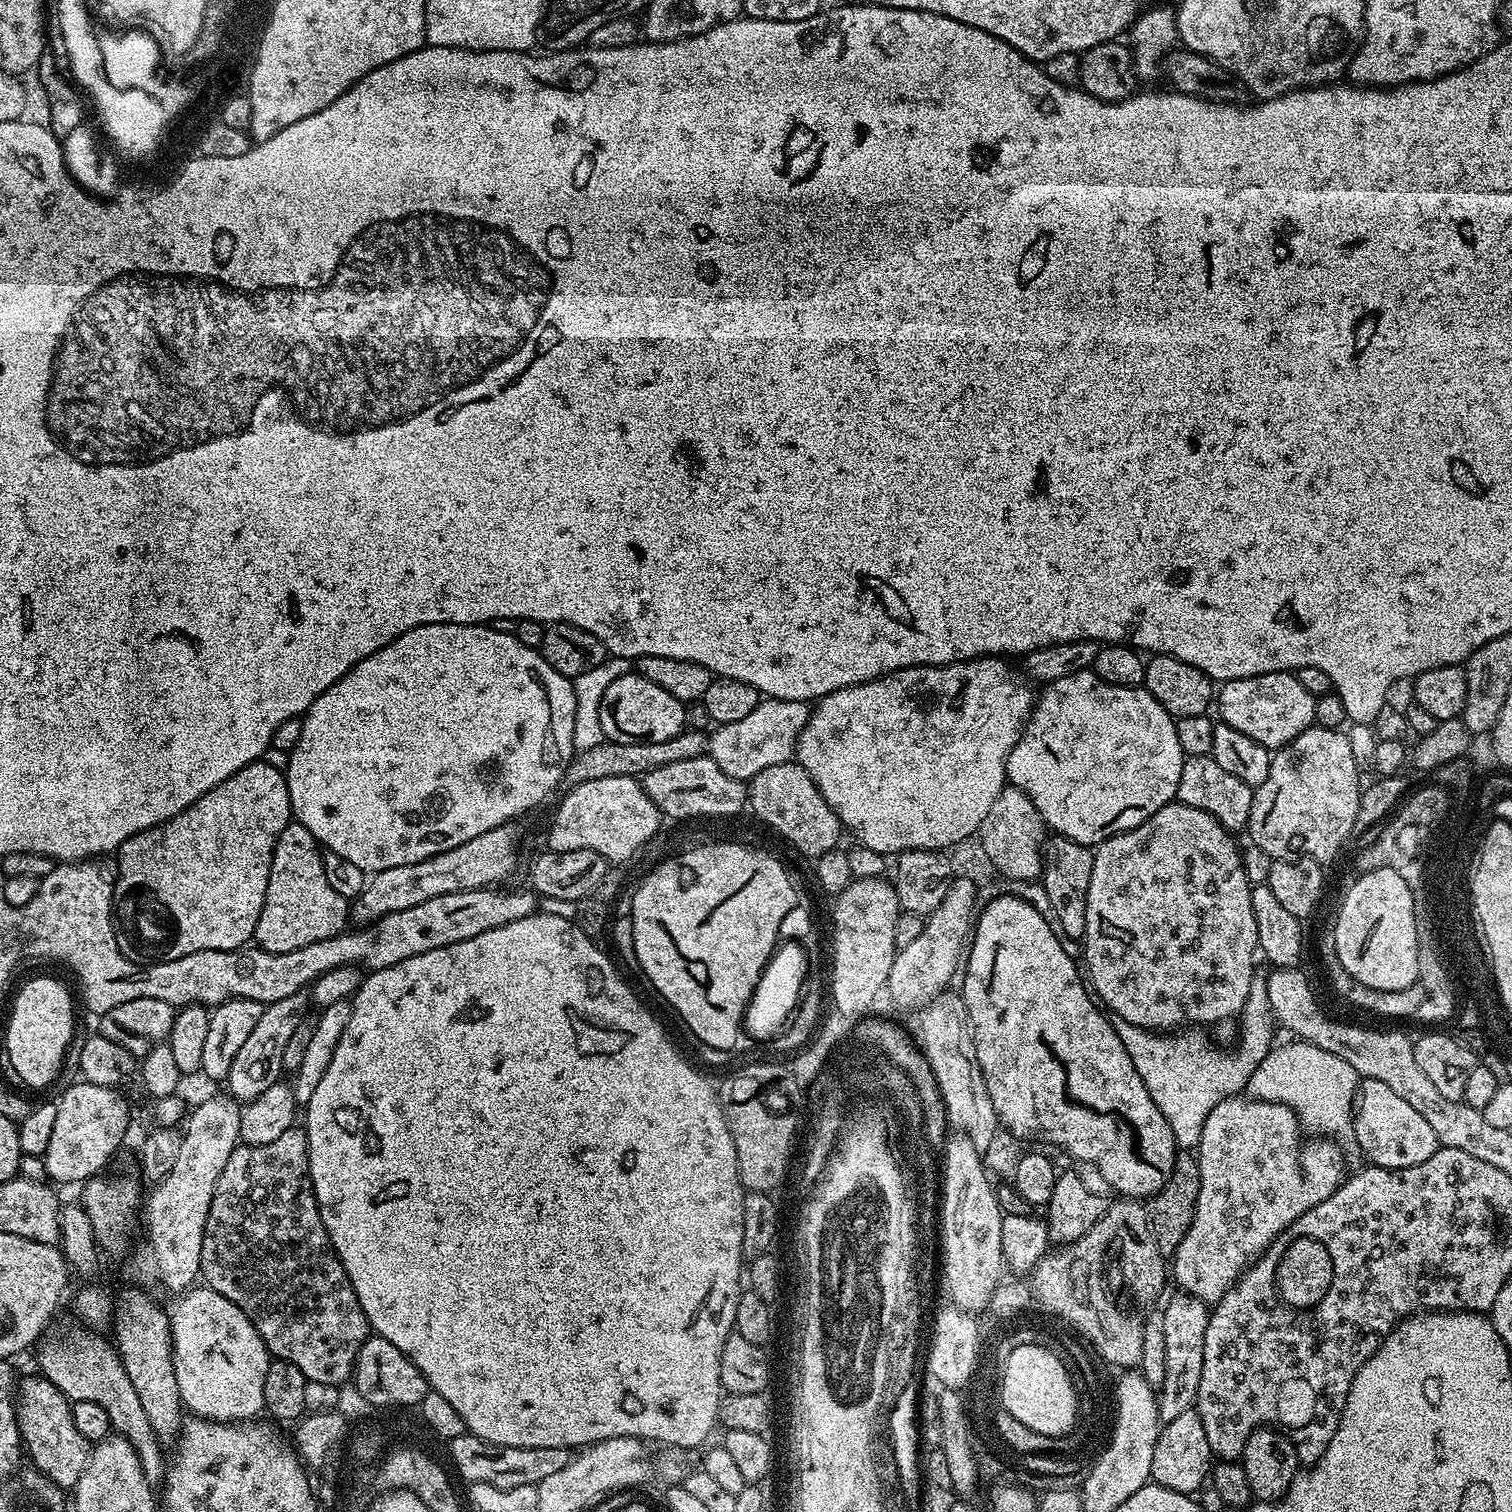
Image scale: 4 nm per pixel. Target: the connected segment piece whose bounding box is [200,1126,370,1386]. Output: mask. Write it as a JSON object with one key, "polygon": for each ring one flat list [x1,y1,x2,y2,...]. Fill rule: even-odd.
{"polygon":[[293,1126,286,1130,286,1134,282,1134,279,1138,274,1138,274,1142,266,1142,265,1144,245,1144,241,1143,230,1154,230,1158,226,1158,226,1166,222,1166,222,1174,218,1178,218,1182,214,1186,214,1194,212,1195,212,1201,210,1202,210,1214,206,1218,206,1226,204,1227,204,1237,202,1238,202,1254,200,1255,200,1276,203,1283,207,1287,218,1290,218,1294,222,1294,226,1298,230,1298,230,1302,234,1302,240,1307,243,1312,252,1320,252,1325,258,1330,258,1334,262,1338,262,1342,267,1346,269,1353,277,1360,289,1360,294,1362,294,1366,298,1366,298,1370,302,1370,302,1374,309,1381,320,1382,324,1384,334,1384,337,1386,343,1385,343,1380,346,1381,351,1377,353,1368,356,1367,356,1359,358,1358,358,1350,362,1346,362,1342,368,1339,370,1335,370,1329,368,1327,368,1319,366,1314,362,1310,362,1306,358,1302,358,1294,354,1294,354,1286,350,1282,350,1278,346,1274,346,1270,342,1266,342,1262,338,1258,338,1254,332,1249,332,1243,330,1238,326,1234,326,1226,322,1226,322,1218,320,1217,320,1211,316,1205,316,1195,312,1189,312,1180,308,1176,308,1136,304,1133,303,1127]]}

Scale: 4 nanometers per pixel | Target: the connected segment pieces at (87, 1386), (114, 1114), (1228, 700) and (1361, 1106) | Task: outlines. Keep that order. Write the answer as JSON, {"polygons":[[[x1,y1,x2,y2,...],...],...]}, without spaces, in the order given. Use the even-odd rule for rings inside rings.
{"polygons":[[[84,1326,79,1327,58,1336,49,1335,39,1345,40,1353,36,1356,40,1363,39,1375,49,1380,69,1401,98,1402,98,1406,106,1410,113,1429,136,1447,142,1462,142,1474,146,1474,146,1482,153,1486,163,1485,166,1456,165,1453,164,1456,160,1453,162,1440,154,1434,150,1418,146,1418,146,1410,142,1410,142,1401,138,1399,138,1393,130,1383,130,1374,126,1374,119,1352,109,1341,107,1344,102,1337,95,1336,92,1333,95,1331]],[[77,1082,55,1101,58,1119,54,1122,50,1146,46,1146,43,1155,49,1181,57,1185,83,1185,85,1180,99,1177,111,1162,112,1155,121,1151,130,1116,127,1102,118,1093,116,1088]],[[1271,672,1250,678,1225,680,1219,685,1215,707,1220,707,1219,719,1226,726,1254,738,1269,750,1286,747,1307,728,1316,724,1316,697,1304,689,1292,672]],[[1361,1079,1358,1084,1358,1099,1354,1104,1354,1141,1364,1151,1369,1165,1377,1168,1405,1168,1418,1166,1418,1162,1426,1162,1430,1154,1438,1147,1434,1130,1390,1086,1377,1080]]]}

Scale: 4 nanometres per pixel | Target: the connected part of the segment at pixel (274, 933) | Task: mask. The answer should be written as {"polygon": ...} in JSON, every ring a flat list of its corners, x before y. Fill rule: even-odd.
{"polygon":[[290,822,272,851,266,902,258,918,255,943,267,952,289,952,345,931,350,920,349,901,330,887,324,869,322,845,306,826]]}

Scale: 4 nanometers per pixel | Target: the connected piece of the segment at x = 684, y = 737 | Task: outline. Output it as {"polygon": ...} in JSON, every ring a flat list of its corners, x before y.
{"polygon":[[685,730,666,742,614,742,608,740,594,746,594,750,576,752,566,772,572,784,594,782,594,778,626,778,627,776,642,778,652,768,666,766,670,762,682,762,686,758,698,758,705,755,705,752,706,736,703,731]]}

